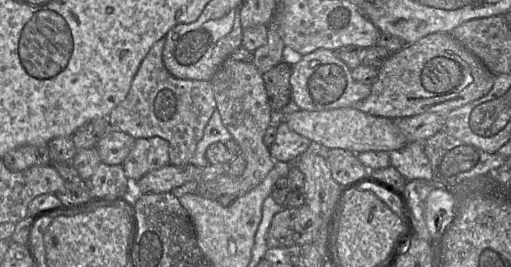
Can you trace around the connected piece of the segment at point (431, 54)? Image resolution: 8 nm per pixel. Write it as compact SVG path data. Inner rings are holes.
M432 33L391 53L378 69L370 95L354 107L389 119L426 112L450 112L486 95L494 79L495 75L450 33Z

